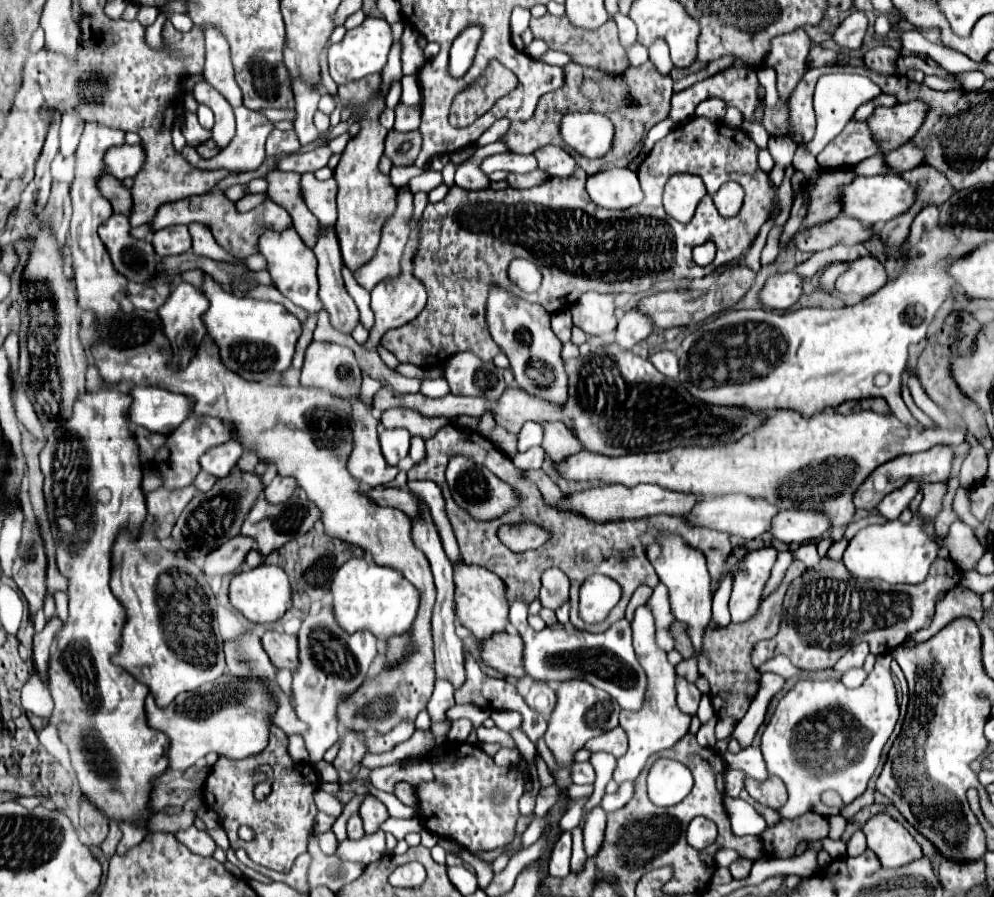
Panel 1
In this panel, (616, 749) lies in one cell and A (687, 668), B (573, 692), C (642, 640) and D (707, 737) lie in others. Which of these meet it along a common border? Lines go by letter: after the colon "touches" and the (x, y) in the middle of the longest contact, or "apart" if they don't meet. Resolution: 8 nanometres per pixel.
A: apart
B: touches (600, 734)
C: touches (627, 741)
D: apart

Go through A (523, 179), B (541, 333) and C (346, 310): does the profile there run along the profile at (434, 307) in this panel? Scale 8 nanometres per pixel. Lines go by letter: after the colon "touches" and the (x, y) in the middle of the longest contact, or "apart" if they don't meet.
A: touches (529, 187)
B: touches (514, 294)
C: apart

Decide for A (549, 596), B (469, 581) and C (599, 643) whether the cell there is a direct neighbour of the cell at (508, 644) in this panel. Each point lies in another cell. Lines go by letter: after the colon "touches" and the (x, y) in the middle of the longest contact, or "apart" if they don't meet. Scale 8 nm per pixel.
A: apart
B: touches (492, 635)
C: touches (523, 652)

